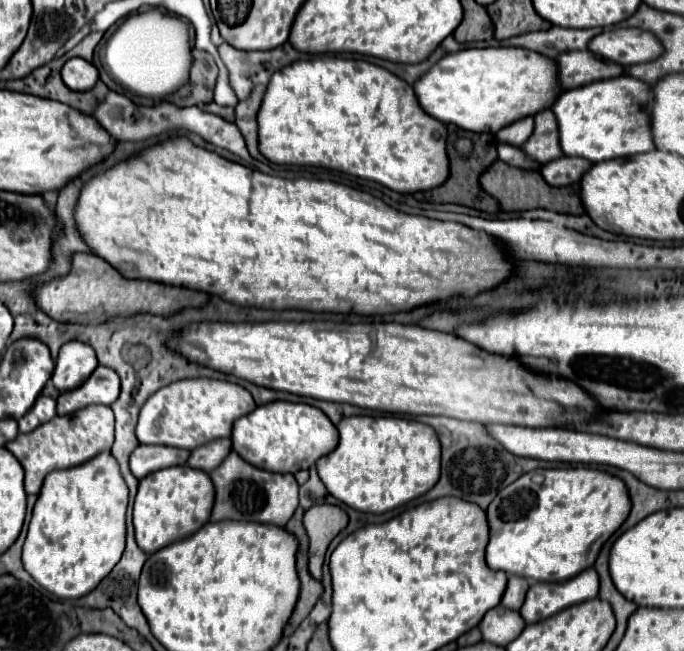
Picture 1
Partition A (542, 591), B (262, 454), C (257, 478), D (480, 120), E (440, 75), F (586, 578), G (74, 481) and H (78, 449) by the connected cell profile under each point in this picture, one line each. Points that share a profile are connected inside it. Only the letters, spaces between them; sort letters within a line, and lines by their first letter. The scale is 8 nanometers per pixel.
A F
B
C
D E
G
H

